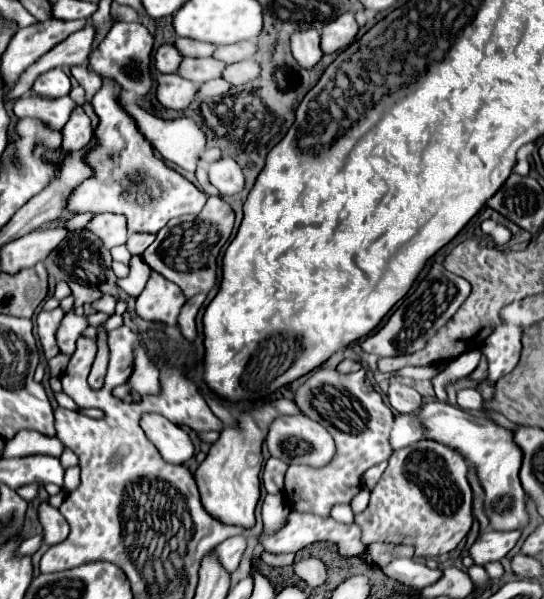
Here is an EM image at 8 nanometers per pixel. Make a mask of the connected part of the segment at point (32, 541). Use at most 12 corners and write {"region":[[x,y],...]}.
{"region":[[40,534],[20,542],[16,554],[32,556],[40,548]]}

